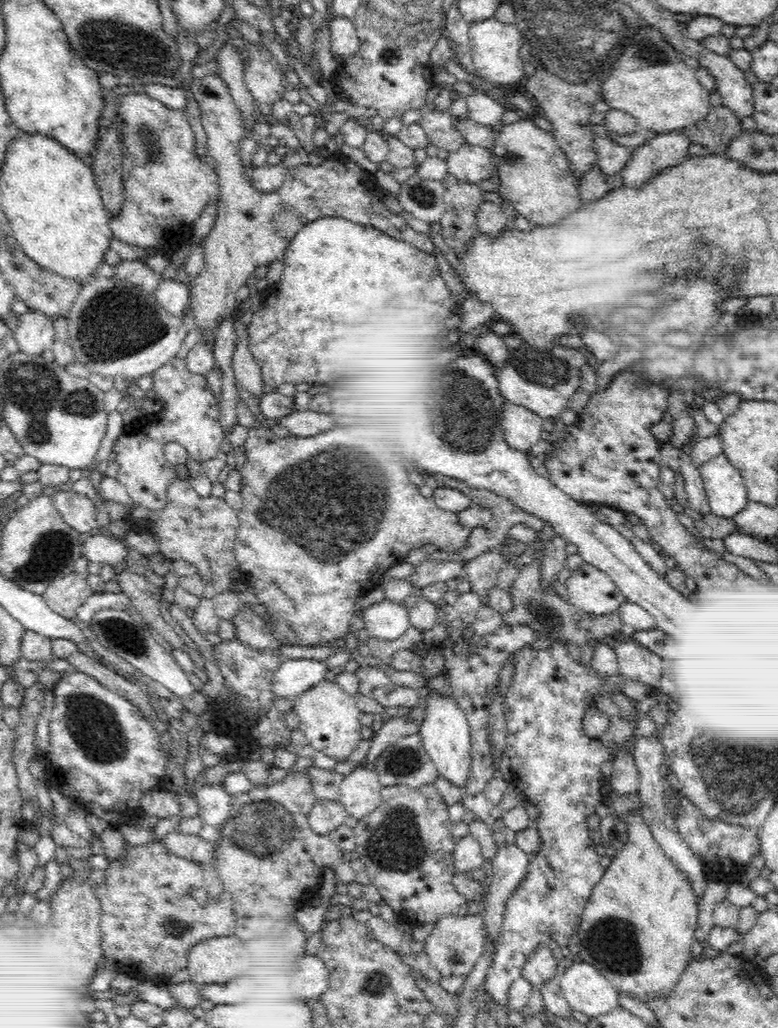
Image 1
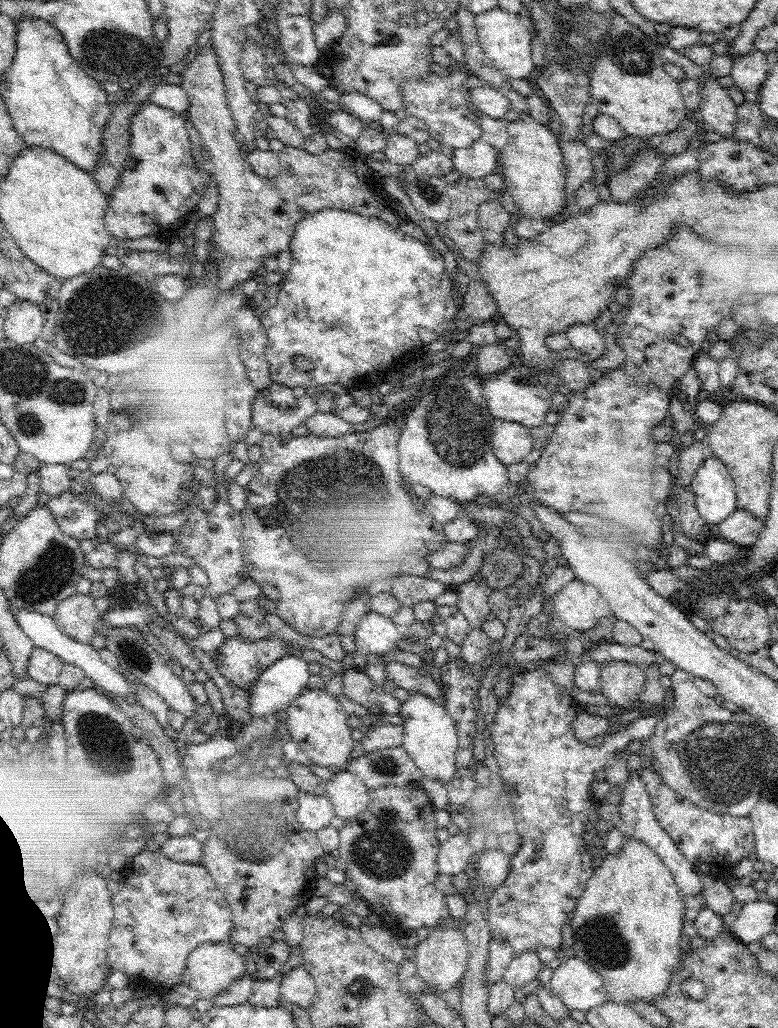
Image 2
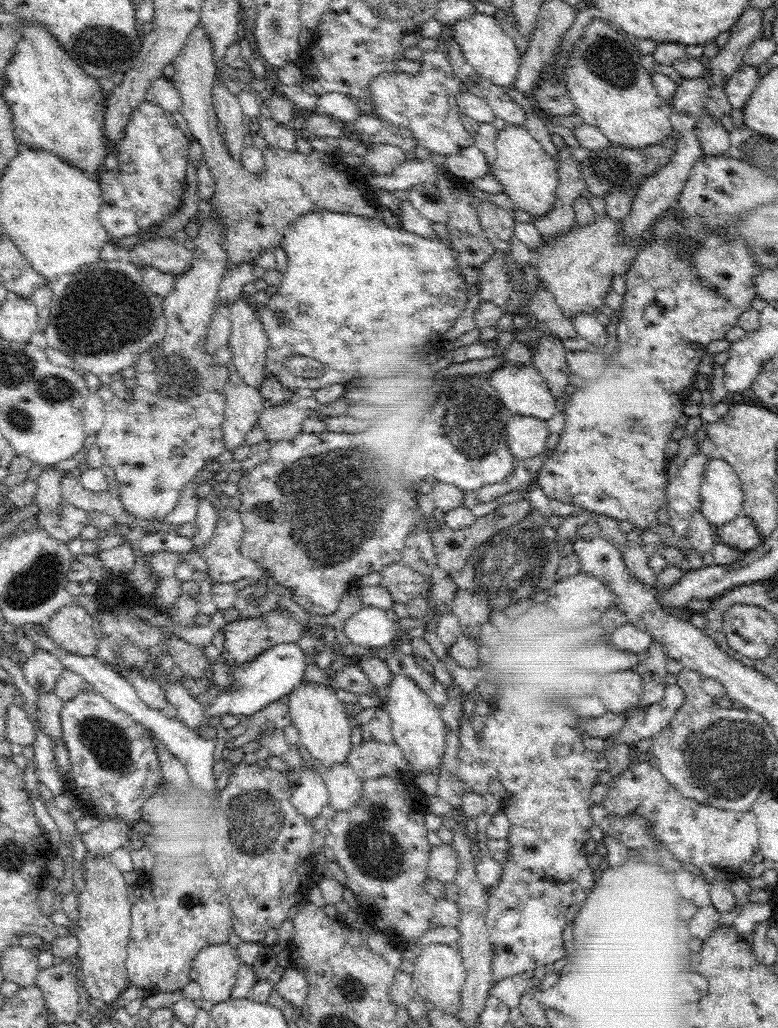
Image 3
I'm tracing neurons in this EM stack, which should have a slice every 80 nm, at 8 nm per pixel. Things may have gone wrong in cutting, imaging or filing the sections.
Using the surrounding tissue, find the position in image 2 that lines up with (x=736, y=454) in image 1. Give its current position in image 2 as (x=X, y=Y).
(x=731, y=455)

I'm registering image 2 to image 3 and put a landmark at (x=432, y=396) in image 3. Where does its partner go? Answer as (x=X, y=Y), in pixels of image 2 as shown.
(x=416, y=404)

